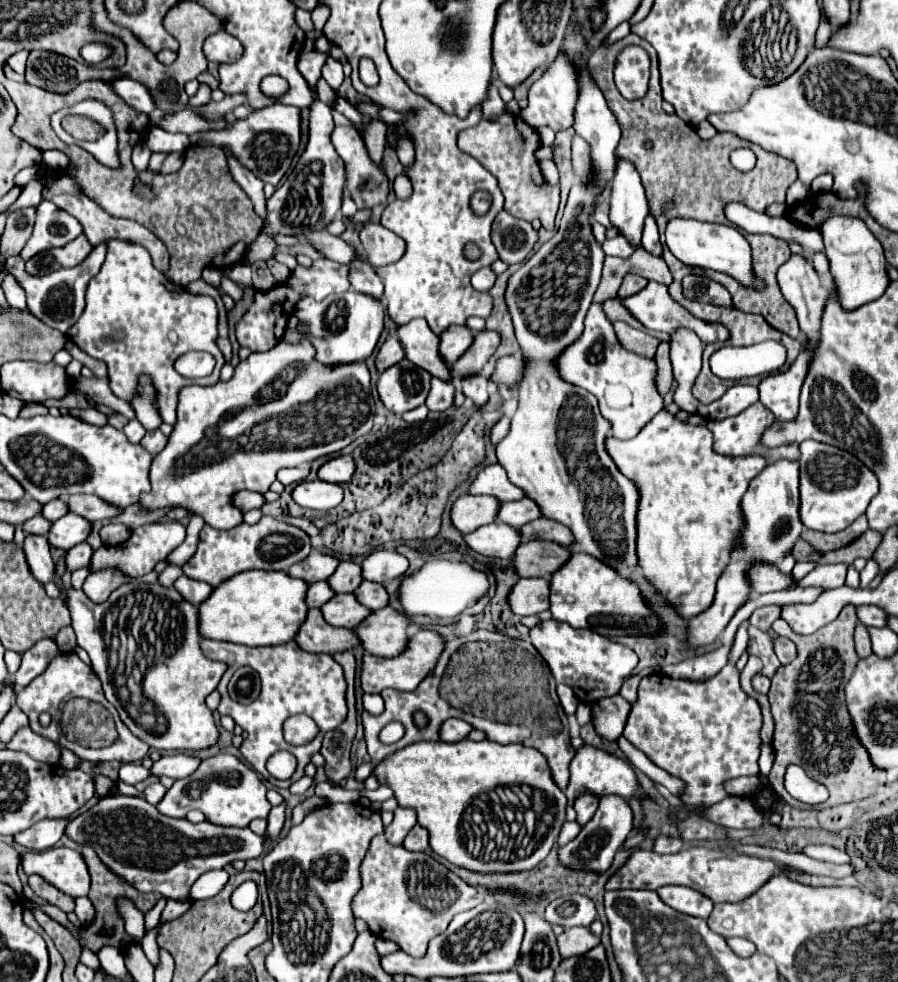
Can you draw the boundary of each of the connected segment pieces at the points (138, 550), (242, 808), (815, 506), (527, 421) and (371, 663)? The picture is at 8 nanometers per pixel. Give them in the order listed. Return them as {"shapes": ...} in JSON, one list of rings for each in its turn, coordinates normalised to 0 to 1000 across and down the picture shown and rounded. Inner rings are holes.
{"shapes":[[[[173,532],[164,536],[155,536],[146,542],[146,548],[133,556],[112,556],[104,568],[101,568],[101,580],[110,580],[115,576],[133,576],[135,582],[141,582],[144,587],[159,587],[170,580],[175,572],[179,572],[190,560],[195,560],[206,550],[206,536],[199,532]]],[[[246,766],[237,772],[226,774],[215,790],[197,794],[186,804],[182,815],[175,819],[175,825],[190,833],[206,833],[206,829],[210,825],[224,825],[235,839],[273,843],[284,833],[297,833],[302,819],[297,817],[295,809],[297,809],[297,802],[288,794],[284,784],[273,780],[266,772]],[[213,798],[215,798],[215,802],[213,802]]],[[[899,448],[890,454],[892,458],[892,515],[890,525],[896,538],[905,538],[916,543],[937,542],[952,527],[957,527],[972,505],[979,501],[979,491],[974,483],[950,462],[921,454],[914,450]]],[[[636,24],[631,31],[631,45],[627,47],[631,57],[647,67],[647,92],[645,92],[645,102],[640,108],[640,134],[658,147],[658,159],[660,159],[660,171],[663,171],[663,185],[656,189],[638,189],[631,212],[627,218],[627,224],[622,232],[618,234],[618,240],[607,246],[565,287],[565,312],[573,330],[573,342],[580,350],[582,363],[589,363],[587,369],[587,383],[582,383],[578,391],[578,415],[569,428],[567,442],[553,452],[553,466],[556,473],[565,479],[567,491],[573,493],[585,501],[587,507],[591,507],[602,523],[611,530],[618,530],[627,536],[631,536],[638,542],[640,552],[631,556],[634,562],[651,562],[671,574],[685,578],[692,587],[703,587],[705,580],[709,578],[709,519],[712,519],[712,495],[698,487],[696,483],[689,481],[685,475],[683,466],[676,460],[676,444],[680,440],[680,432],[676,426],[669,424],[667,420],[667,409],[660,401],[656,401],[649,395],[643,395],[638,391],[627,389],[616,373],[618,363],[636,346],[643,346],[645,340],[649,338],[649,326],[651,320],[658,312],[660,299],[667,291],[669,283],[669,273],[671,273],[671,255],[663,246],[658,238],[658,228],[656,220],[660,216],[660,206],[663,202],[671,196],[671,191],[683,183],[685,177],[685,151],[692,141],[689,126],[678,112],[671,96],[667,96],[667,90],[663,90],[660,81],[654,77],[654,57],[651,57],[651,41],[645,35],[645,29]]],[[[469,642],[462,648],[458,648],[458,652],[453,654],[453,660],[440,670],[422,670],[422,668],[413,668],[413,666],[404,666],[404,676],[402,676],[404,705],[422,707],[429,701],[462,703],[467,692],[471,692],[471,688],[476,688],[476,684],[484,678],[484,672],[489,670],[491,662],[493,662],[493,650],[487,644]]]]}

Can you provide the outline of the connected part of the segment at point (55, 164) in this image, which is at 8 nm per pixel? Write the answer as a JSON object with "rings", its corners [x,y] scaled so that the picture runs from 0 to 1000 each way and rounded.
{"rings":[[[52,153],[48,155],[48,165],[59,173],[72,173],[77,169],[77,161],[66,153]]]}

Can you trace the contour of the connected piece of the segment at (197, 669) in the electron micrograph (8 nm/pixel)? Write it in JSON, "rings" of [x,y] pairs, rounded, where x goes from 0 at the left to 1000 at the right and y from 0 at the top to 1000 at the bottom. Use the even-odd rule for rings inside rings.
{"rings":[[[141,595],[137,597],[137,607],[124,605],[115,615],[97,611],[92,601],[72,599],[72,615],[79,623],[79,637],[86,646],[86,656],[99,666],[101,680],[115,697],[117,711],[130,721],[135,733],[153,752],[175,764],[206,766],[228,764],[244,756],[244,741],[237,725],[228,717],[228,709],[242,701],[253,678],[226,668],[222,660],[224,648],[219,644],[219,619],[215,615],[208,615],[193,599],[186,601],[177,595],[159,595],[157,601],[155,595]],[[164,723],[170,723],[170,729],[164,731],[166,735],[157,733]]]}

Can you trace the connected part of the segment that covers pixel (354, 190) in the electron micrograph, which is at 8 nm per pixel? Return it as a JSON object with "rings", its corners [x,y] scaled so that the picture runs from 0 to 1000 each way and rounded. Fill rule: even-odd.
{"rings":[[[373,128],[369,136],[375,157],[384,165],[386,193],[395,204],[398,212],[415,212],[429,206],[431,179],[427,171],[420,171],[409,157],[406,145],[393,128]]]}

